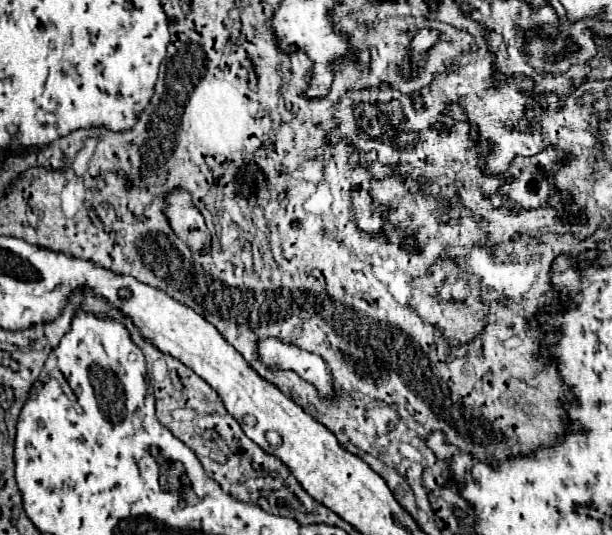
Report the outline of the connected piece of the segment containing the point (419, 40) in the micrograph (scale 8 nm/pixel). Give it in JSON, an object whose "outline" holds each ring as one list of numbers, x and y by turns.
{"outline":[[424,31,424,33,416,33,416,35,414,35,412,43,408,45,408,47,412,49,412,59,414,59,414,61,420,57,422,51,426,51,426,49,434,43,436,35,438,35,436,31]]}

